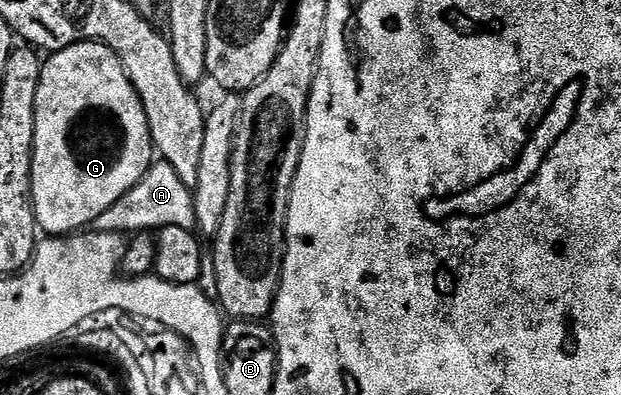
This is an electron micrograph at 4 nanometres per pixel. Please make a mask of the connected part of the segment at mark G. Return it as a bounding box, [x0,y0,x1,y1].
[30,40,155,238]

